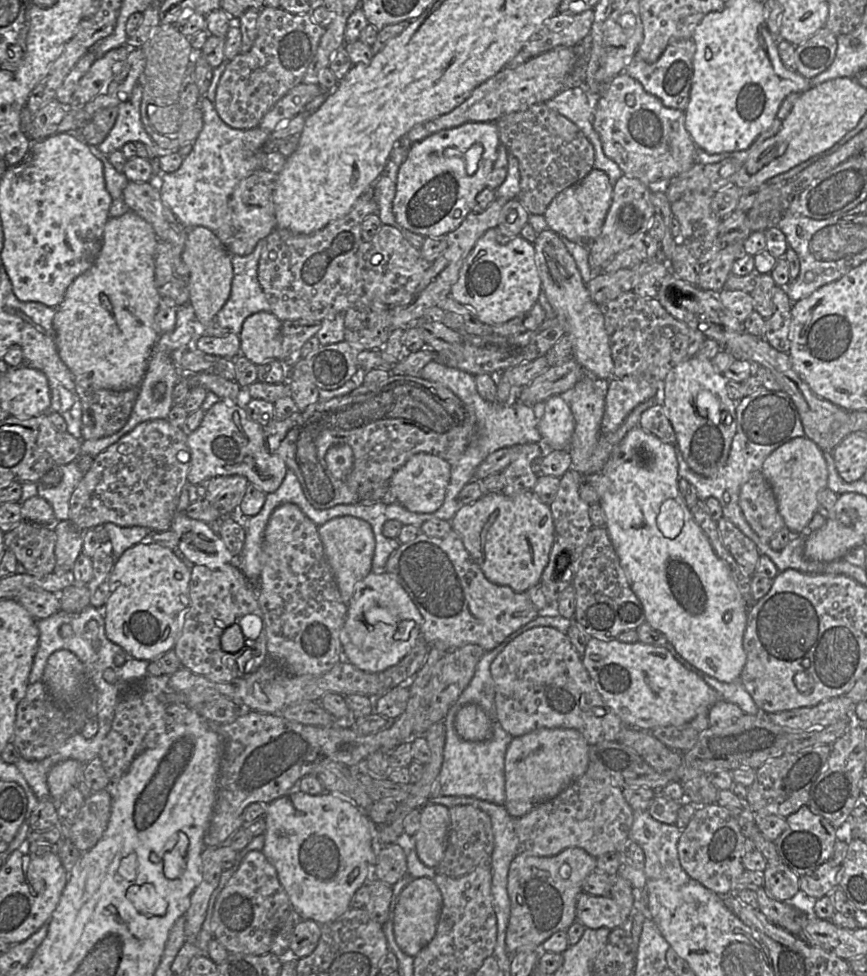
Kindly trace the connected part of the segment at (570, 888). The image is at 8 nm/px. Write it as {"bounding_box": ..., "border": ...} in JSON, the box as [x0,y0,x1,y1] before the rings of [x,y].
{"bounding_box":[506,847,596,956],"border":[[[570,847],[551,857],[538,857],[519,853],[512,860],[508,872],[508,895],[511,902],[510,919],[506,931],[506,949],[512,956],[521,950],[540,950],[542,943],[552,934],[567,930],[576,920],[577,898],[584,879],[596,871],[596,857],[584,849]]]}

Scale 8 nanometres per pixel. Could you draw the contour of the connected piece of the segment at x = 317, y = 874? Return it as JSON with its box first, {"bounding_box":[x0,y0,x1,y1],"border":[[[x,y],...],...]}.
{"bounding_box":[262,792,378,925],"border":[[[290,792],[265,805],[264,818],[266,829],[262,852],[275,867],[294,915],[300,920],[313,920],[320,925],[344,915],[350,909],[355,892],[372,877],[378,856],[375,824],[357,806],[330,792],[320,795]]]}

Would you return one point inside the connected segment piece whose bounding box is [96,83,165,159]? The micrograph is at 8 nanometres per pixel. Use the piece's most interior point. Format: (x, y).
(128, 128)

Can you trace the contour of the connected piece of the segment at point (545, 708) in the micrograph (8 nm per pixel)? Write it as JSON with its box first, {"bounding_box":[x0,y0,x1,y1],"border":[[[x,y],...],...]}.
{"bounding_box":[490,626,626,745],"border":[[[538,626],[521,633],[493,660],[490,672],[495,684],[497,720],[514,738],[538,729],[567,728],[579,731],[590,745],[595,745],[618,742],[618,734],[626,726],[596,690],[568,636],[556,628]]]}

